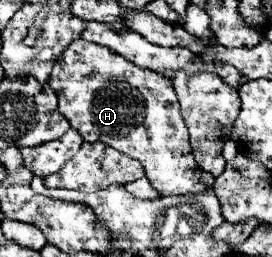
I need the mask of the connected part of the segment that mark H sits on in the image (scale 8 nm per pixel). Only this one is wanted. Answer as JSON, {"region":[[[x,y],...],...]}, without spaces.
{"region":[[[76,40],[54,64],[54,70],[50,74],[50,86],[58,94],[58,110],[70,122],[70,126],[78,130],[86,142],[104,142],[106,146],[112,146],[122,154],[140,160],[146,178],[160,192],[160,196],[192,194],[212,188],[214,176],[210,176],[210,172],[200,170],[198,164],[194,162],[186,124],[180,114],[172,80],[166,78],[164,74],[138,68],[136,64],[130,64],[126,58],[114,54],[106,46]]]}

